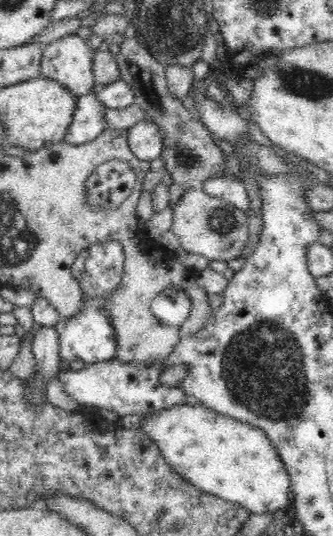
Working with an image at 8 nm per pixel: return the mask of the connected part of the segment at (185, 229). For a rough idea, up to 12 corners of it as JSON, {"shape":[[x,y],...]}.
{"shape":[[204,190],[173,207],[181,247],[228,262],[248,241],[244,210]]}

